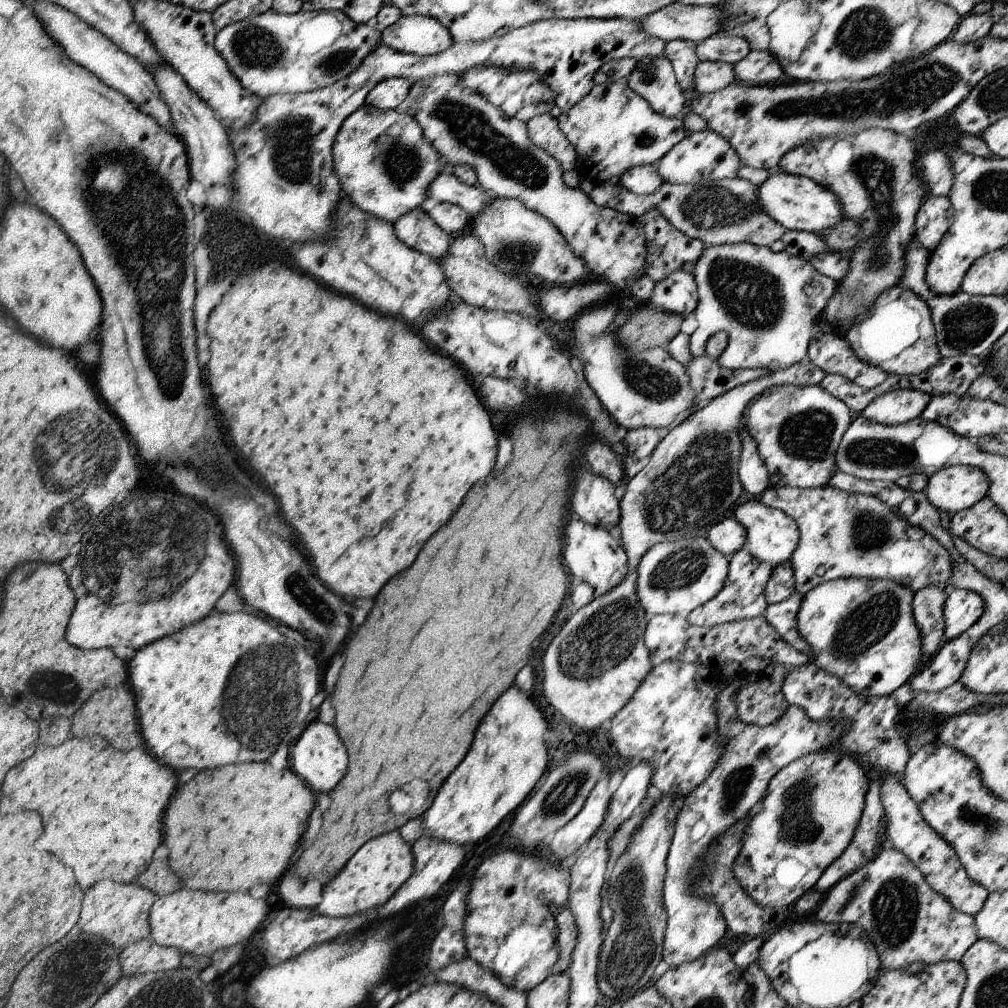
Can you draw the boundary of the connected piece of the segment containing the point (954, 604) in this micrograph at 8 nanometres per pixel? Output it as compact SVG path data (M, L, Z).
M952 589L944 606L946 642L966 632L984 610L983 598L968 589Z

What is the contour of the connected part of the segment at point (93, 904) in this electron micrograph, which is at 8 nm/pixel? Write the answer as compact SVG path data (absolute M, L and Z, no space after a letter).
M98 881L87 892L80 924L86 934L98 935L120 950L125 946L150 937L149 912L156 900L150 889L132 883Z

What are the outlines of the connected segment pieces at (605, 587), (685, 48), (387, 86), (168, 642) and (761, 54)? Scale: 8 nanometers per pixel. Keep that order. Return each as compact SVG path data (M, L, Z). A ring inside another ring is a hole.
M572 520L566 526L566 566L570 566L570 572L574 576L578 576L582 582L593 586L594 598L610 593L629 574L628 554L624 546L622 546L620 539L614 538L605 527L593 527L588 523L584 524L582 520Z
M674 39L665 43L665 57L673 63L677 81L684 91L693 87L694 69L699 63L696 47L696 42L684 39Z
M392 77L372 89L365 98L365 102L377 109L395 109L408 96L411 87L411 81L402 77Z
M246 609L237 613L221 613L213 610L201 621L195 622L193 625L187 626L177 633L159 638L157 641L138 649L136 655L129 660L128 687L135 696L137 719L140 720L140 728L144 742L146 742L146 748L151 750L151 752L154 750L154 754L158 754L156 757L166 766L174 766L174 770L196 768L196 770L201 771L202 769L216 769L218 766L236 762L264 762L264 760L268 760L270 756L277 752L276 748L281 744L292 746L302 734L300 728L306 727L304 719L308 716L308 711L316 706L317 700L321 695L322 685L324 684L325 663L321 660L320 656L308 654L310 656L308 658L306 656L306 650L308 650L306 644L308 642L300 634L294 636L294 634L288 632L282 626L276 626L273 620L270 622L269 618Z
M751 51L734 65L738 81L748 86L775 84L782 76L783 67L769 51Z

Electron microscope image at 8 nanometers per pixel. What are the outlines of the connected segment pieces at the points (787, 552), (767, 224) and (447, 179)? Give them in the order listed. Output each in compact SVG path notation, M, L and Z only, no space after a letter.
M747 498L732 516L746 529L746 547L750 554L774 567L791 560L800 540L800 531L797 521L790 518L790 515L783 510L766 506L759 498Z
M582 176L579 177L581 178L578 187L585 191L598 206L619 210L637 219L654 208L674 228L690 238L701 240L706 248L734 243L752 243L769 247L773 242L782 240L788 254L806 260L810 260L815 254L832 251L827 248L827 244L818 233L790 230L770 218L770 215L761 208L761 204L758 204L758 187L747 179L723 178L719 181L710 181L708 184L695 185L664 182L653 194L637 195L634 191L622 187L618 181L595 184Z
M444 169L429 186L429 197L436 202L452 203L461 206L472 218L475 217L492 199L486 191L462 184L456 175Z

